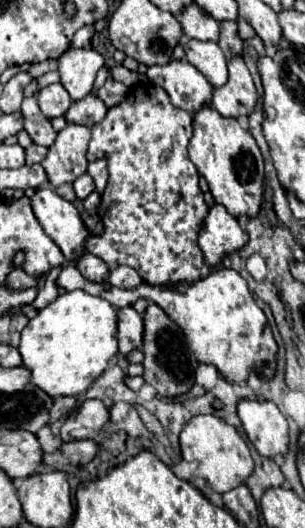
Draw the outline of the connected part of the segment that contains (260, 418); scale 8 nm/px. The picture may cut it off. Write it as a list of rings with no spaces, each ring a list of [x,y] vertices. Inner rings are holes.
[[[240,400],[238,416],[260,456],[282,456],[288,448],[288,422],[270,400]]]

